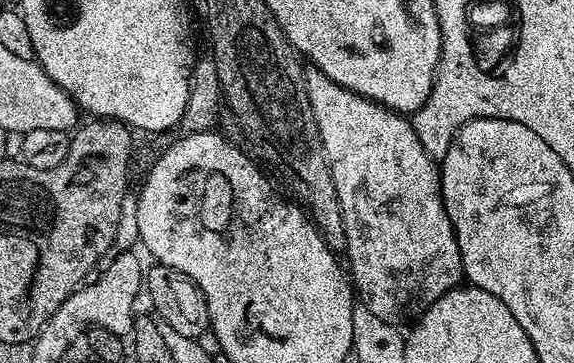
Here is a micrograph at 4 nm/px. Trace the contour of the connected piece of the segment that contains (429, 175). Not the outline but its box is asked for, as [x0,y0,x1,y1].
[305,69,463,325]

